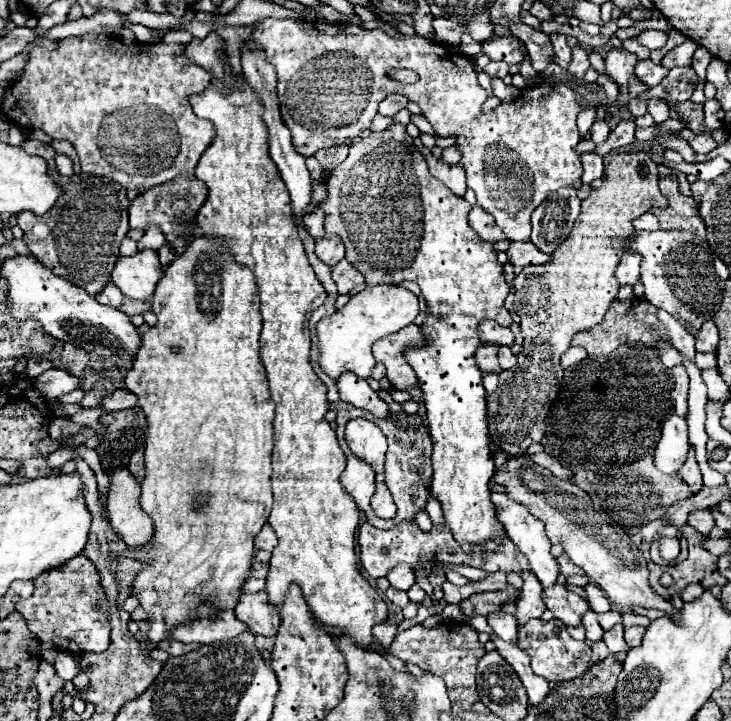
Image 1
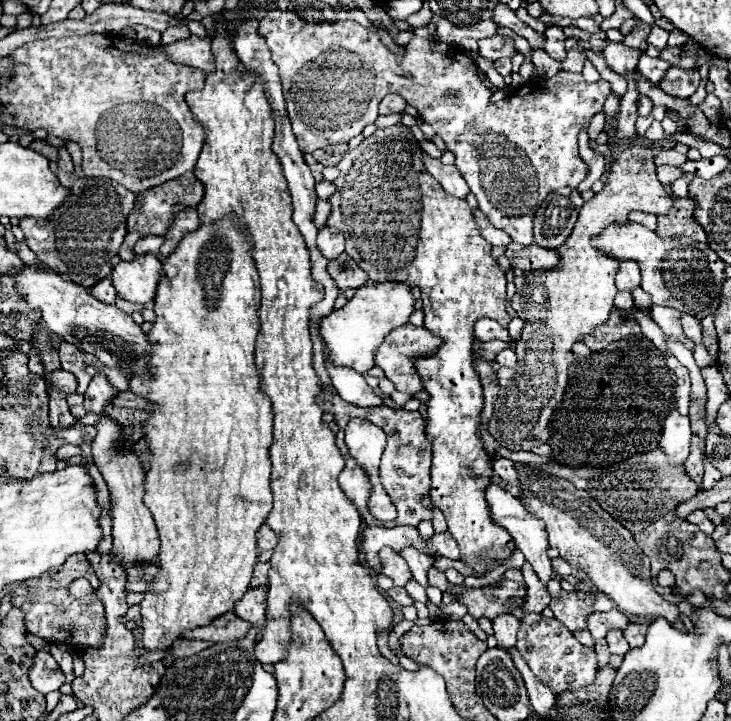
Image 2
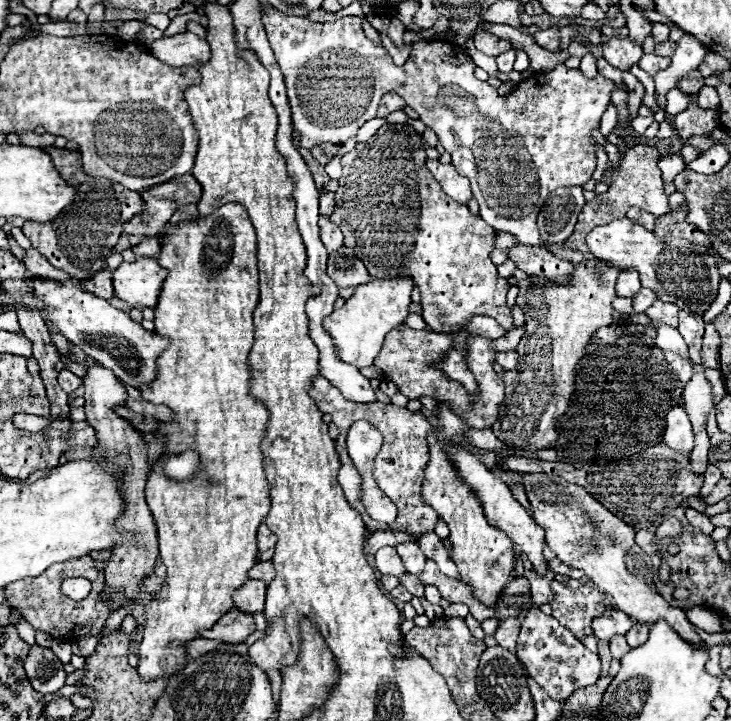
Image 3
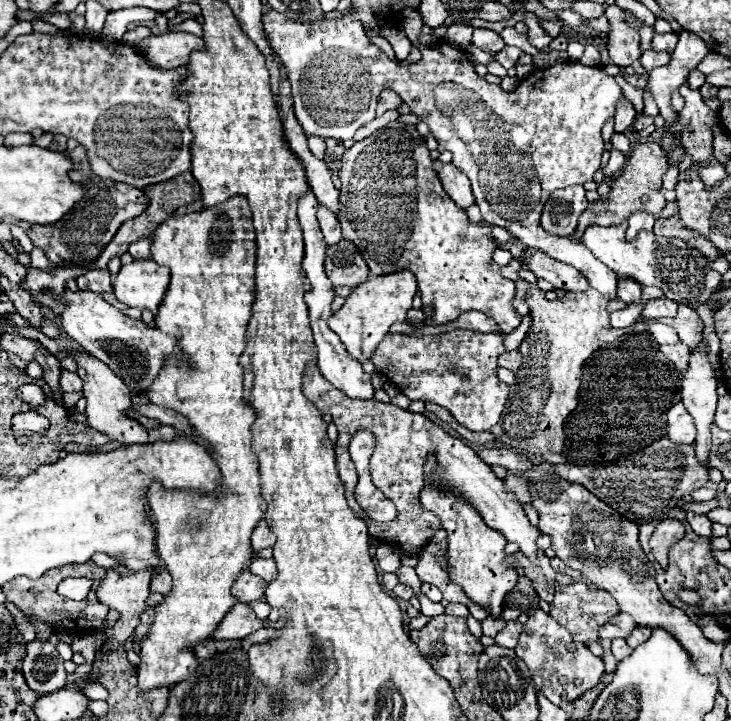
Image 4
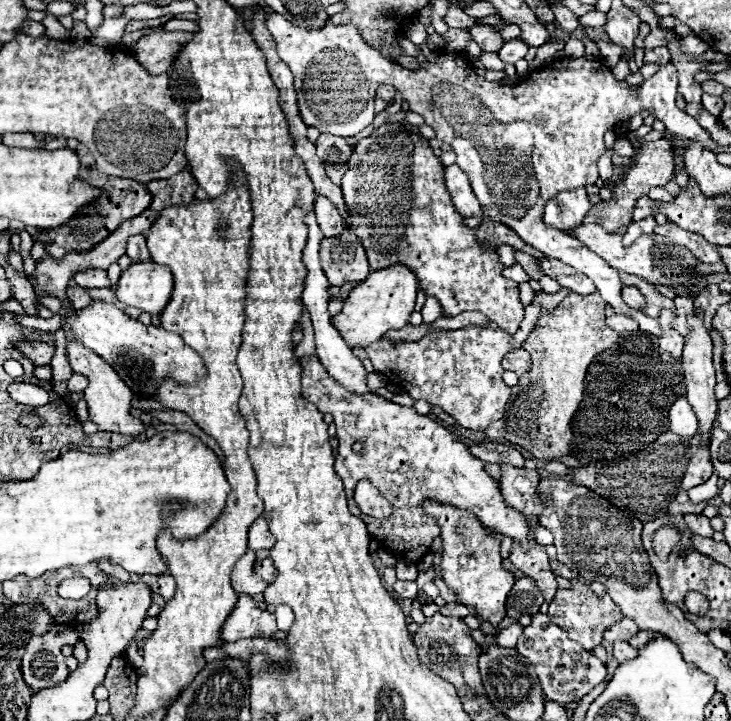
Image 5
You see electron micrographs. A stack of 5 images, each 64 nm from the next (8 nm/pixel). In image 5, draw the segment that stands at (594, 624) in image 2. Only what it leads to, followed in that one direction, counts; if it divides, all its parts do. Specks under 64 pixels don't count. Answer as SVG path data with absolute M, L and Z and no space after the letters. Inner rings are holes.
M622 618L622 622L616 622L614 626L610 626L610 630L604 632L604 640L608 640L608 642L616 642L616 640L628 642L636 632L638 632L636 622L630 620L630 618Z

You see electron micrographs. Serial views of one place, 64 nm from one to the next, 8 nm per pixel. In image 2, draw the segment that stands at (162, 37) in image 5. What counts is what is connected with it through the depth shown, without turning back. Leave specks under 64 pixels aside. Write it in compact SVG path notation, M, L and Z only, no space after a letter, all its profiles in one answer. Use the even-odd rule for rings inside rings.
M190 36L186 40L180 40L170 46L162 46L162 48L166 50L166 54L170 56L172 62L196 66L204 72L214 72L214 54L212 54L210 36L206 36L206 38Z

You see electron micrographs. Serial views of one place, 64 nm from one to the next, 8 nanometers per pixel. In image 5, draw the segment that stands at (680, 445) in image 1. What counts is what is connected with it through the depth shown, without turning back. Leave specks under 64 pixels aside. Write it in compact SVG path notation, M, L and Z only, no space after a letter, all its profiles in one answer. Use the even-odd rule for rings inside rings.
M680 396L670 408L670 430L674 434L678 434L680 438L688 440L696 434L696 428L698 428L698 420L696 420L694 412L690 410L688 400L684 396Z

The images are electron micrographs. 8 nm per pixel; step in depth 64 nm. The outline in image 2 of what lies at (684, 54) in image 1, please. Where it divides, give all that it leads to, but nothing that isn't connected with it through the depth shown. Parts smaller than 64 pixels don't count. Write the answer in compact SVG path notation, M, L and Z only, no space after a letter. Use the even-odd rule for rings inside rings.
M666 46L666 48L662 48L662 52L660 52L660 58L662 60L666 60L666 62L670 62L672 66L674 66L674 62L678 62L678 58L683 53L684 46L674 46L674 47L669 47Z

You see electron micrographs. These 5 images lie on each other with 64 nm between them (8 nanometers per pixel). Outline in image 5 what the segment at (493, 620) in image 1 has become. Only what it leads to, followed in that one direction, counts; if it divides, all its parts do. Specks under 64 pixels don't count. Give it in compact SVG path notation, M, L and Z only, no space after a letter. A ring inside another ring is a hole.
M512 624L506 630L500 630L500 634L496 636L496 644L502 646L502 648L514 648L518 636L522 634L522 630L524 630L522 624Z

